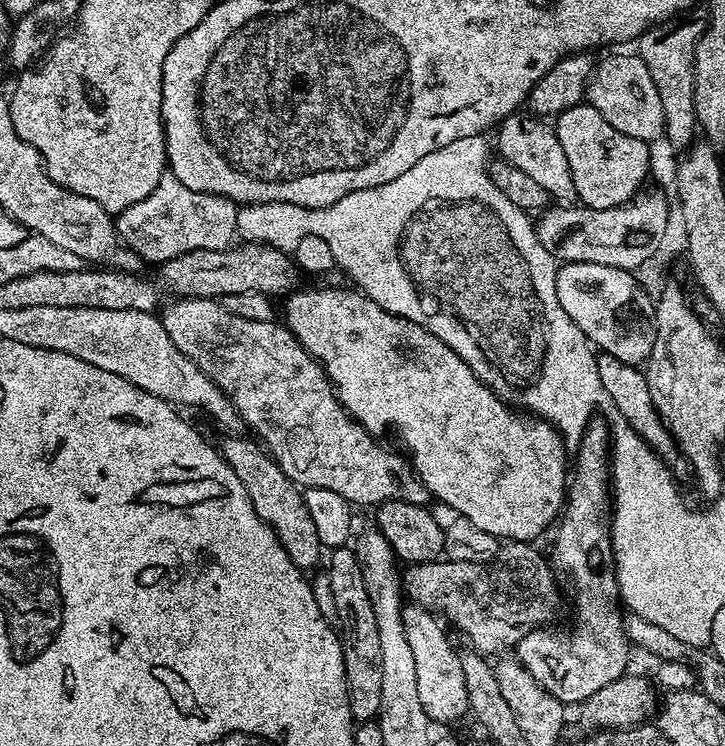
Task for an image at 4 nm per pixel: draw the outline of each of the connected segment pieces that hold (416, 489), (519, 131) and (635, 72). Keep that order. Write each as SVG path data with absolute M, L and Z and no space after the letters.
M190 296L171 302L173 304L162 312L170 342L174 342L186 358L193 360L231 398L241 421L256 431L255 439L301 489L327 488L354 506L379 506L386 501L427 505L431 501L431 493L421 483L411 463L402 454L401 457L383 448L373 433L352 419L352 415L340 404L323 366L301 346L298 338L294 338L283 323L276 320L250 322L250 318L240 318L238 314L227 312L219 299L203 300Z
M517 110L500 121L494 135L496 135L496 144L500 147L499 155L502 159L518 166L518 170L523 170L529 178L534 178L534 182L538 182L538 186L542 186L542 190L546 190L553 201L568 202L575 197L570 162L566 162L562 142L558 142L555 127L551 123L538 122L535 115Z
M624 50L617 56L608 56L597 63L588 80L586 102L614 126L614 130L622 130L630 138L638 138L645 142L661 139L664 136L664 114L662 94L658 94L658 86L650 76L646 62L642 62L639 54L627 56Z

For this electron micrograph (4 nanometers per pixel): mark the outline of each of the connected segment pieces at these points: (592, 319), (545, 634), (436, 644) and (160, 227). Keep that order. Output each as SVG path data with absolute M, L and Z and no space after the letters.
M564 262L556 269L556 293L562 310L600 352L614 354L627 364L643 365L656 347L656 306L631 271L597 262Z
M594 418L585 426L579 444L575 445L574 467L566 485L566 503L554 528L556 541L552 544L552 556L550 552L551 567L572 583L572 592L576 595L576 629L559 632L548 626L536 628L519 640L514 649L516 659L521 660L536 681L565 706L582 703L590 694L598 694L602 686L610 686L610 682L629 671L630 641L617 600L620 587L616 581L609 524L612 519L612 434L609 421L600 419Z
M408 602L402 610L402 626L406 626L406 642L410 642L410 650L414 654L414 674L418 674L418 699L421 700L422 710L426 710L428 719L440 725L465 715L468 712L466 678L462 678L460 652L452 649L452 644L444 633L445 625L425 608Z
M164 171L162 178L158 178L158 186L142 202L134 202L126 210L122 210L115 217L116 235L121 245L132 249L140 255L141 261L152 263L152 266L165 264L170 258L178 258L178 254L186 254L190 250L222 250L229 247L237 239L238 205L224 196L215 196L209 192L192 190L190 186L182 186L178 178L170 171Z

